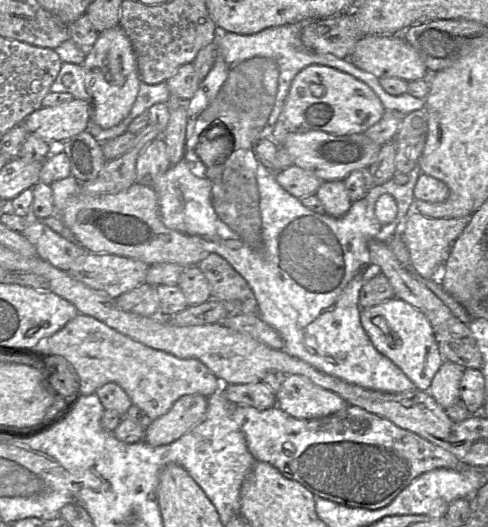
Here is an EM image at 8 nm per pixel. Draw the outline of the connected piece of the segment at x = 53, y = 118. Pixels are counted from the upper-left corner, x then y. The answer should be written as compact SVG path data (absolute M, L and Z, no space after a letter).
M72 99L52 107L41 107L23 121L27 134L57 145L87 130L90 122L89 100Z

